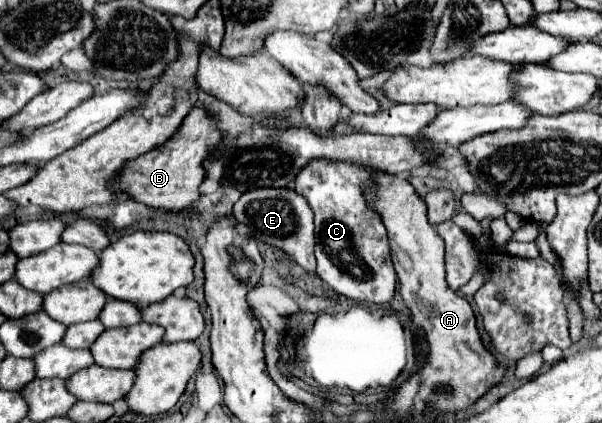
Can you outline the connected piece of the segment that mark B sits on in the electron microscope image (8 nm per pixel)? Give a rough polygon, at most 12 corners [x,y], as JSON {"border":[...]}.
{"border":[[202,106],[114,182],[150,208],[200,198],[222,128]]}

